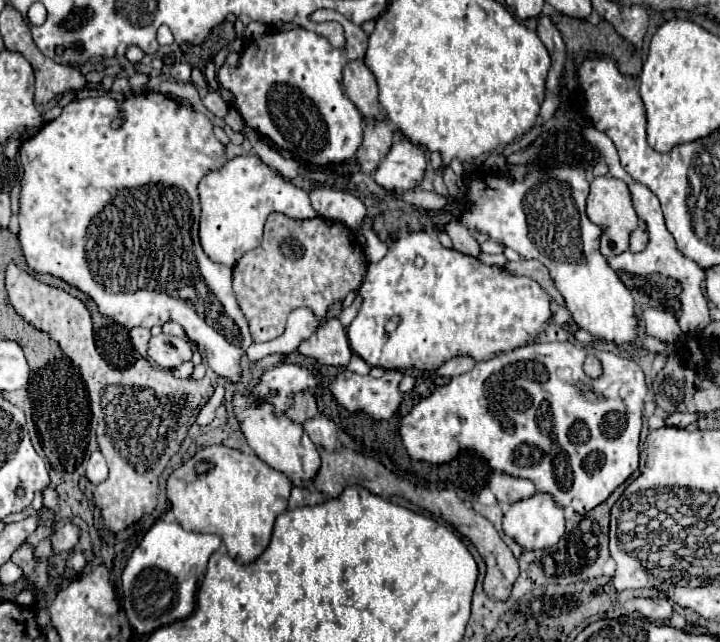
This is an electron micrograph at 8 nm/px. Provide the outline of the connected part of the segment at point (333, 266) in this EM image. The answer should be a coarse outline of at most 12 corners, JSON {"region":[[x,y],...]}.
{"region":[[271,213],[233,269],[253,341],[355,291],[365,251],[347,225]]}

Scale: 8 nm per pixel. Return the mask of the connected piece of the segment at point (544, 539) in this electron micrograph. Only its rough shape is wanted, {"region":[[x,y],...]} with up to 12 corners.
{"region":[[551,495],[517,501],[503,531],[525,549],[557,545],[563,509]]}

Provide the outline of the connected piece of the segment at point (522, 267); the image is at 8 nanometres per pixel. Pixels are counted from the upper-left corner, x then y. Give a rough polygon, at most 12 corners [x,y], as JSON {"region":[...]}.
{"region":[[537,261],[507,263],[509,273],[537,281],[551,303],[563,303],[547,267]]}

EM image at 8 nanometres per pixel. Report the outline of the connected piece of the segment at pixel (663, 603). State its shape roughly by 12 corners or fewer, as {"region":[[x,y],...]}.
{"region":[[633,599],[649,621],[665,621],[673,607],[667,599]]}

